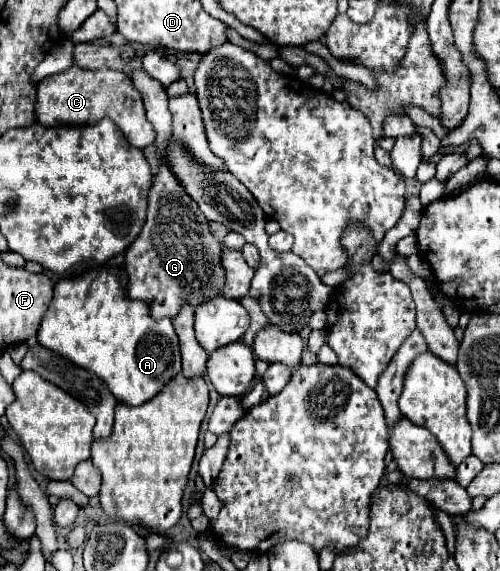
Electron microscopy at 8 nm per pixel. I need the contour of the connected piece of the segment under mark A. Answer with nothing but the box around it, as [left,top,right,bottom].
[37,266,181,406]

